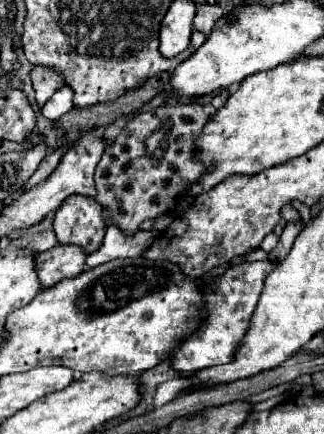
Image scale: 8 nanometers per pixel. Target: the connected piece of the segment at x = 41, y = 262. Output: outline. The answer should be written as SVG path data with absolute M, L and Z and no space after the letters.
M55 245L53 249L39 253L35 257L35 269L41 281L41 287L53 287L59 279L75 277L85 271L85 251L75 245Z

